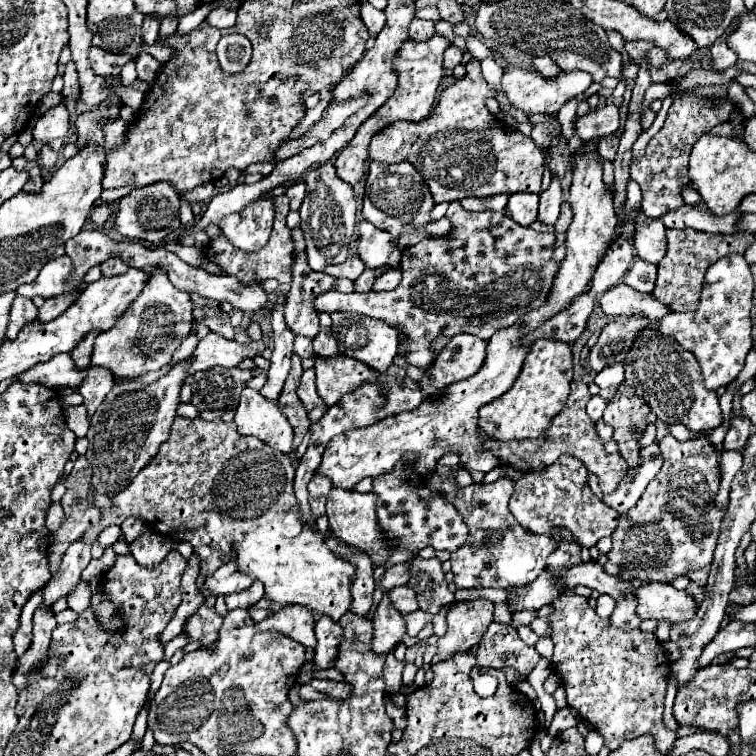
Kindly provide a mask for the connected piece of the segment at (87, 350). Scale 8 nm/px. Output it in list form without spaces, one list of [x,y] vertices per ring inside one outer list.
[[[97,331],[87,333],[87,335],[77,343],[77,347],[71,351],[71,357],[73,357],[73,361],[75,361],[75,365],[77,365],[79,369],[87,369],[87,367],[91,365],[91,349],[93,349],[93,339],[95,339],[97,335],[99,335]]]

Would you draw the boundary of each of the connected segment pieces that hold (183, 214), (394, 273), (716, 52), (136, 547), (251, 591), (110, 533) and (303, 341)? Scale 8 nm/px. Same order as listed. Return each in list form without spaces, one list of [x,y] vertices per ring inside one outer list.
[[[181,201],[181,209],[179,209],[179,221],[183,223],[183,227],[189,227],[191,223],[193,223],[193,219],[195,219],[195,215],[193,215],[193,211],[191,211],[191,205],[189,205],[189,201]]]
[[[389,267],[381,277],[377,277],[373,291],[387,291],[387,289],[395,289],[401,281],[401,271],[397,267]]]
[[[719,37],[713,43],[713,47],[709,49],[709,53],[711,53],[711,69],[715,73],[723,73],[725,69],[729,69],[737,63],[737,55],[727,47],[725,37]]]
[[[145,531],[141,537],[137,537],[133,543],[129,543],[129,549],[139,565],[151,567],[151,565],[157,565],[173,549],[173,541],[165,539],[159,533]]]
[[[255,581],[249,589],[241,591],[241,593],[231,593],[225,597],[225,603],[229,609],[237,609],[237,607],[251,607],[253,603],[257,603],[263,597],[263,585],[259,581]]]
[[[109,525],[105,531],[101,531],[101,535],[99,535],[97,541],[101,543],[101,547],[111,547],[117,541],[119,535],[121,535],[121,529],[117,525]]]
[[[297,335],[297,337],[295,337],[295,353],[297,353],[297,355],[301,355],[303,359],[305,359],[305,357],[309,357],[309,355],[313,355],[311,339]]]

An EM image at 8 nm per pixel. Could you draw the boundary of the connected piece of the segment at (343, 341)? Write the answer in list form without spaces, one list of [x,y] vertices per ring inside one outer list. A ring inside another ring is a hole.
[[[335,311],[335,313],[331,313],[331,321],[333,321],[331,333],[333,333],[335,341],[337,341],[337,347],[339,347],[341,355],[359,359],[365,365],[377,369],[379,373],[383,373],[393,363],[393,357],[397,355],[399,335],[397,335],[397,331],[393,327],[385,325],[385,321],[365,317],[365,315],[357,315],[353,311],[349,311],[349,313]]]

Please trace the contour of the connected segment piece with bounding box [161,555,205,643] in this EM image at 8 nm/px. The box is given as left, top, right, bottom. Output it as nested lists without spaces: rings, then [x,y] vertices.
[[[193,555],[187,563],[187,569],[183,573],[183,579],[181,579],[181,605],[175,609],[175,615],[173,619],[169,621],[165,633],[161,633],[161,641],[171,641],[175,635],[179,635],[187,623],[187,617],[191,613],[195,613],[201,605],[203,605],[203,593],[195,587],[195,579],[199,575],[199,563],[197,563],[197,557]]]

